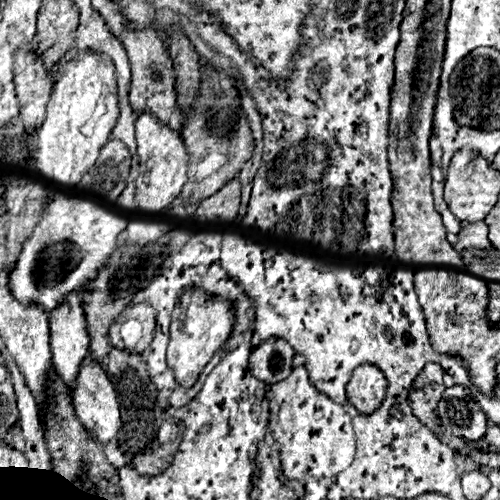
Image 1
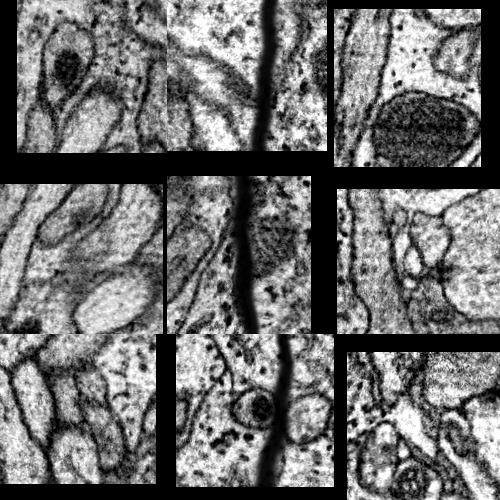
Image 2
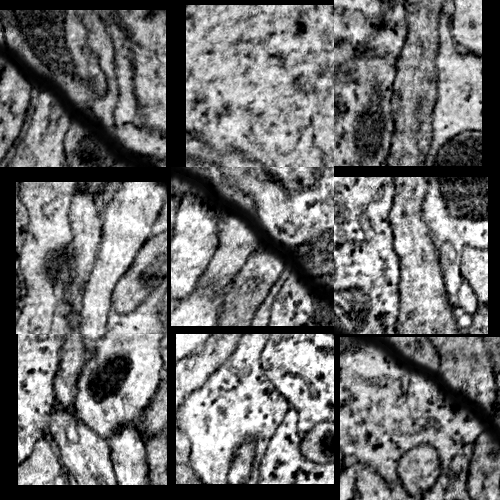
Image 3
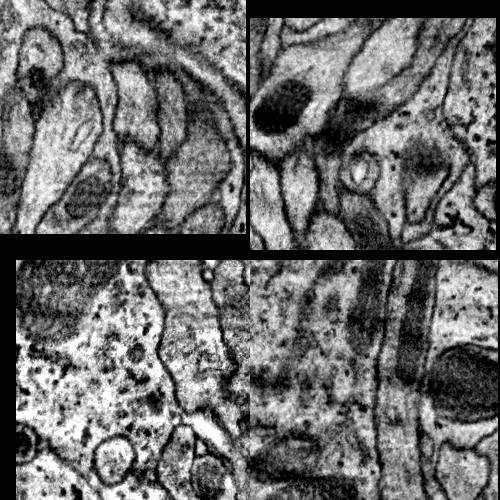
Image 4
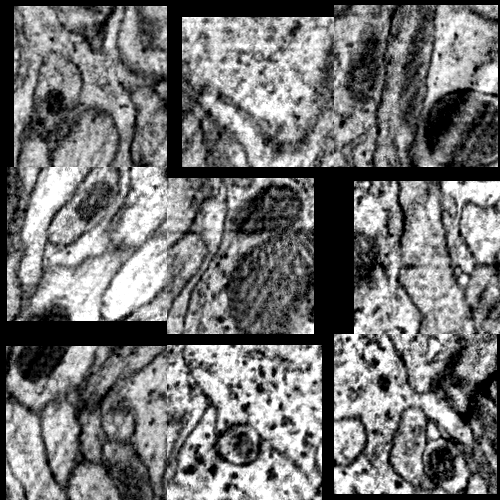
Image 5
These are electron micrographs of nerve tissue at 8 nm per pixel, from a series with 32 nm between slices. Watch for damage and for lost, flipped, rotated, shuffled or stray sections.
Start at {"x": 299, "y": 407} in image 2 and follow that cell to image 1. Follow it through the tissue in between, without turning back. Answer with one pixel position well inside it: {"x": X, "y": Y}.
{"x": 368, "y": 386}

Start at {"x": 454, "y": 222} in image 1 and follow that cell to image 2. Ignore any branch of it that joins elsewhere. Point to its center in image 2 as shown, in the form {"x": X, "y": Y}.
{"x": 414, "y": 264}

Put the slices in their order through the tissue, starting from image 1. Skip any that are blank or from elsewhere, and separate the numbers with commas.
1, 4, 5, 3, 2

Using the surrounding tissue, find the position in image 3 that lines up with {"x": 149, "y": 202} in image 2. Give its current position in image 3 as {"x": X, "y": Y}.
{"x": 201, "y": 229}

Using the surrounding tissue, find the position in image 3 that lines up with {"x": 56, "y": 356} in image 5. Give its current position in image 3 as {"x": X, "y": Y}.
{"x": 121, "y": 376}

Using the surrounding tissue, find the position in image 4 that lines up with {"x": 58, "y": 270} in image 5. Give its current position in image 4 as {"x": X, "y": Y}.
{"x": 297, "y": 50}

